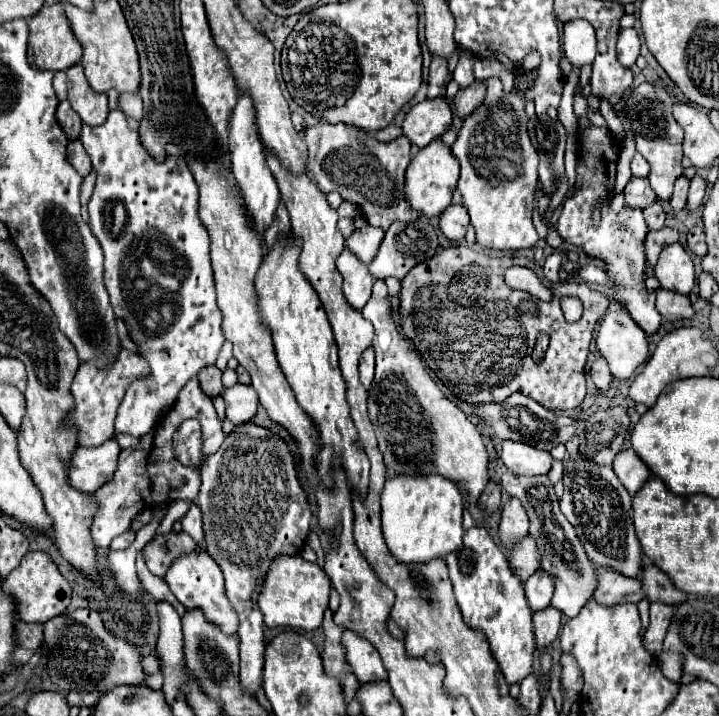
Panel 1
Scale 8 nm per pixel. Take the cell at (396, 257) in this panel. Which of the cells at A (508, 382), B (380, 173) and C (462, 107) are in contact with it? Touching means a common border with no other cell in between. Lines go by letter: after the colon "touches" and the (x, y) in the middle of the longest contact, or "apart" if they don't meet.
A: touches (421, 263)
B: touches (401, 222)
C: apart

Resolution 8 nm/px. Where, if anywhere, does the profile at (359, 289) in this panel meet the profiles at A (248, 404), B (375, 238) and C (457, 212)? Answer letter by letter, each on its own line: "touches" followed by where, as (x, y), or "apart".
A: apart
B: touches (356, 256)
C: apart

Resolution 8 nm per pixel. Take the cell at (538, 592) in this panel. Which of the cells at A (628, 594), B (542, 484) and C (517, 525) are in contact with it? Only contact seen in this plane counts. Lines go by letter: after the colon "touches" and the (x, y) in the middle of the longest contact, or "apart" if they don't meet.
A: apart
B: touches (552, 581)
C: apart

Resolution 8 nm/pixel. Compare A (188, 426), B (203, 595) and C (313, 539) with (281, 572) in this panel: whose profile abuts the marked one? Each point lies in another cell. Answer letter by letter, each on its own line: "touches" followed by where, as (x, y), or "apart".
A: touches (263, 583)
B: apart
C: touches (319, 566)

